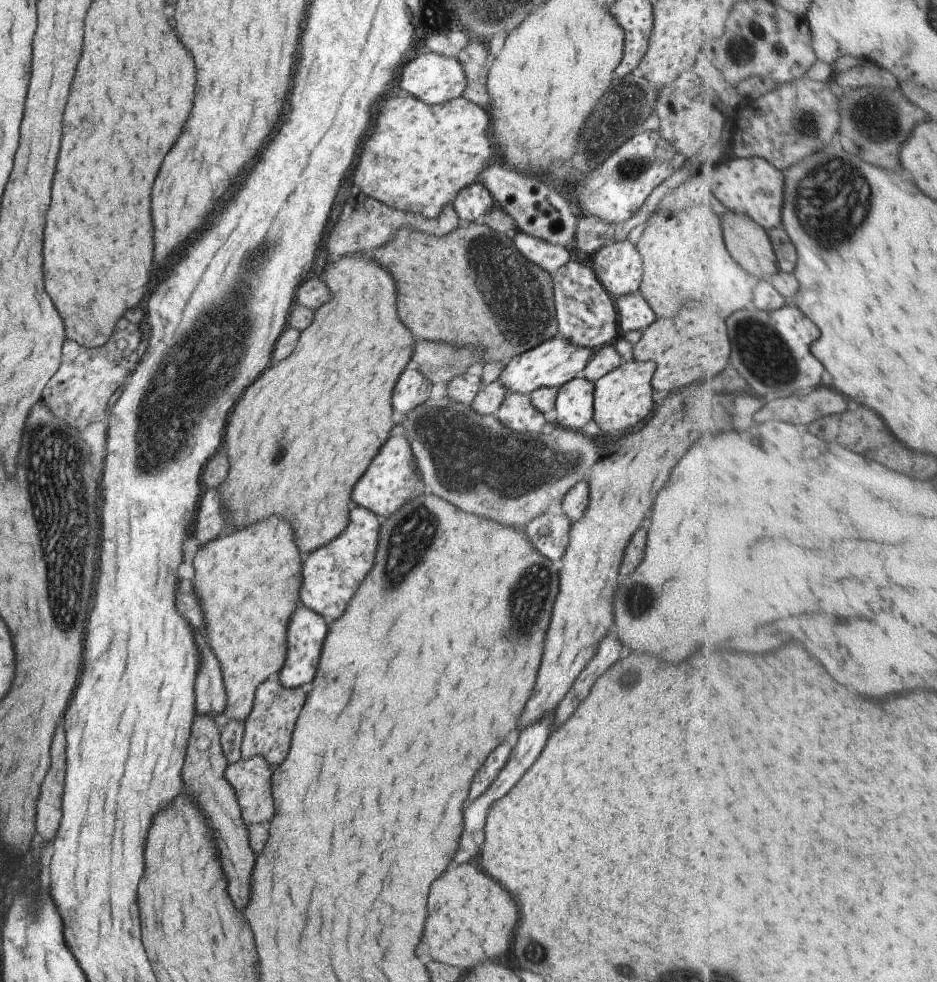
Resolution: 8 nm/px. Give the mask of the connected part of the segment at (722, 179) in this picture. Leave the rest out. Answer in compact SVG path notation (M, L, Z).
M722 152L714 157L705 157L692 166L692 182L695 193L721 204L722 211L731 211L751 216L757 224L767 228L783 228L783 206L786 202L786 173L781 172L765 157L739 158Z

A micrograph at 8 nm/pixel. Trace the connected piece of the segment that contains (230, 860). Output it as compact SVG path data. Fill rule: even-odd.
M195 713L188 738L189 742L186 746L187 750L185 750L181 782L183 782L185 794L193 796L193 802L195 804L199 802L203 814L209 818L211 832L215 834L215 842L217 842L217 848L219 848L223 874L229 876L227 890L229 890L231 902L235 904L235 908L243 910L249 902L249 896L251 896L249 878L251 878L255 856L253 856L249 842L247 842L247 832L245 832L245 826L243 826L241 814L239 814L237 799L228 781L225 780L224 770L227 765L221 751L221 744L219 744L220 731L220 724L214 721L213 717L207 714L199 716Z

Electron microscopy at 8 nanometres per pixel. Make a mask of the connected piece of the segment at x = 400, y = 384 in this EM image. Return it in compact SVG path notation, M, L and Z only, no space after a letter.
M405 368L391 392L391 408L397 419L402 420L409 410L423 404L429 398L431 385L417 369Z

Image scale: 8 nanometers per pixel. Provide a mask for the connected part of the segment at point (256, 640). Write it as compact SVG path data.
M269 516L247 528L233 530L203 544L193 556L195 576L191 586L203 610L203 628L209 636L209 646L221 671L225 708L219 714L221 724L232 720L247 720L253 708L255 690L265 680L275 677L285 660L287 650L285 630L291 612L299 602L299 580L303 557L297 552L293 528L285 518Z

